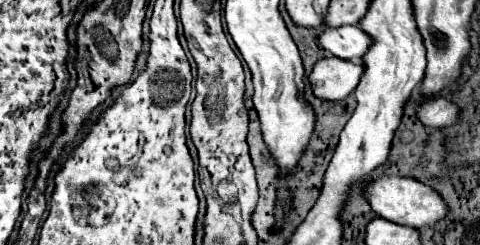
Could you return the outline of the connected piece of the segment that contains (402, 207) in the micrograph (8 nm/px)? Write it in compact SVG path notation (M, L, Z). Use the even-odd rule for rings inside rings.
M398 175L374 177L364 187L364 199L370 203L370 209L378 217L398 225L408 225L414 229L432 225L446 215L446 203L442 201L442 197L434 193L430 187L426 187L424 183L418 183L416 179L410 179L410 177L398 177Z

